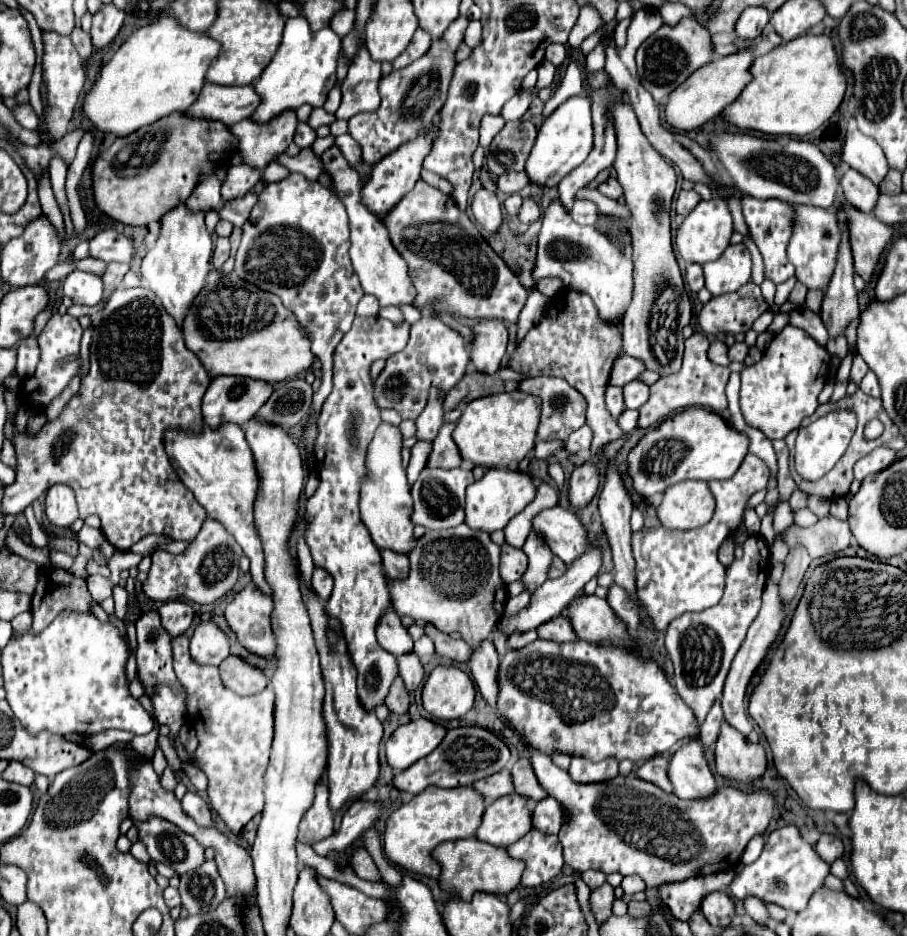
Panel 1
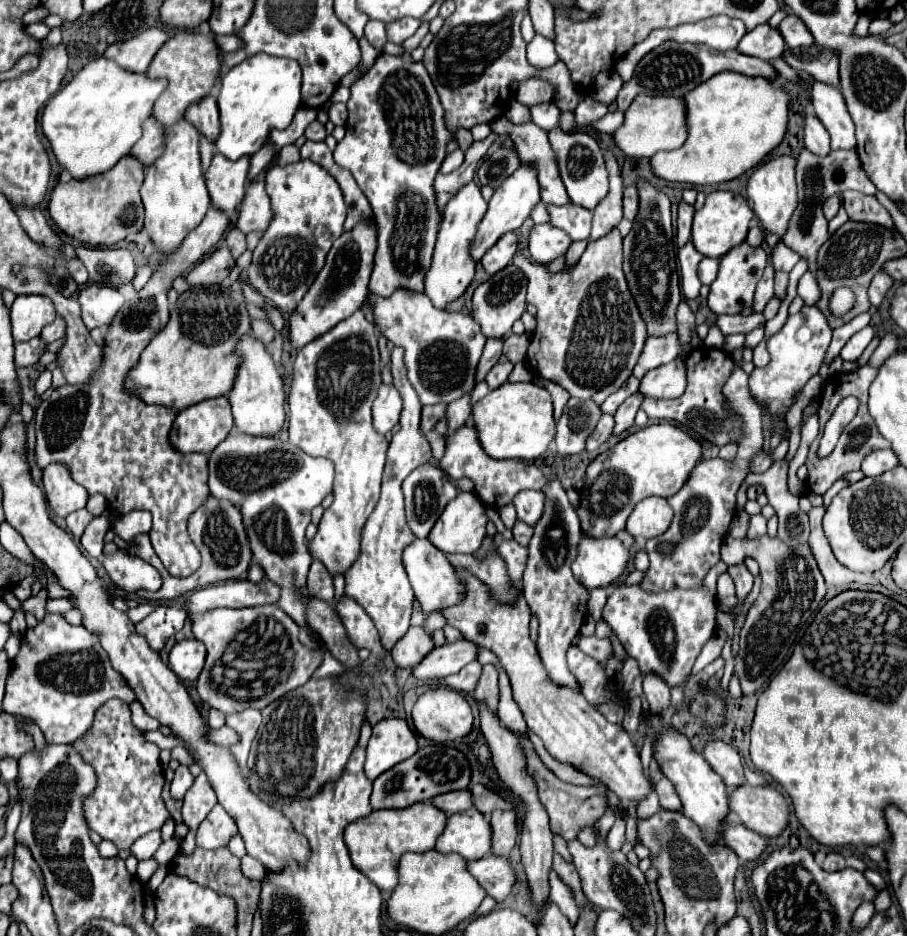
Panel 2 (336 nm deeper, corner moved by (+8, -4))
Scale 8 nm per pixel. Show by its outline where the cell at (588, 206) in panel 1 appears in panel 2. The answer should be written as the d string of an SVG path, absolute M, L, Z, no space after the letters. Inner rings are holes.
M617 160L607 162L609 166L609 194L605 196L605 200L601 202L601 206L597 206L597 210L593 210L593 230L591 230L591 240L599 240L603 236L607 236L611 230L615 230L623 218L623 206L621 206L621 198L623 198L623 180L621 180L621 172L619 172L619 164Z

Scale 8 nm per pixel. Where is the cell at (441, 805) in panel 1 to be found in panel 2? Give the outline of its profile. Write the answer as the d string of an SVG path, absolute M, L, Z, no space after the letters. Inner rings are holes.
M417 802L401 810L377 810L367 818L361 818L345 828L345 844L353 866L363 872L381 892L391 892L397 882L397 862L405 852L427 852L437 842L441 826L445 826L445 814L431 802Z

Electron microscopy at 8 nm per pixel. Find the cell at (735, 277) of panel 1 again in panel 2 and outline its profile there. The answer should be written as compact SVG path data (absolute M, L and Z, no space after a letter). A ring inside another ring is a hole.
M743 242L741 246L729 250L729 254L725 254L725 258L719 260L719 274L711 284L711 292L707 296L709 308L715 314L741 314L745 308L753 306L753 294L757 282L761 280L765 264L767 264L767 252L761 246L751 248L747 242Z

